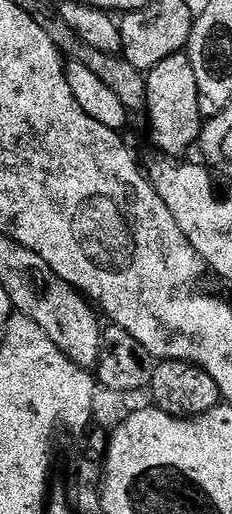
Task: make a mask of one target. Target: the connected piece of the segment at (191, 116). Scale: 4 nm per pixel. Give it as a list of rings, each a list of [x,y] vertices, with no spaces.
[[[188,54],[172,55],[167,61],[159,61],[145,77],[147,97],[145,106],[149,123],[153,126],[153,143],[165,157],[181,157],[189,146],[196,144],[203,130],[203,116],[199,109],[199,85],[195,81],[195,69],[191,69]]]

